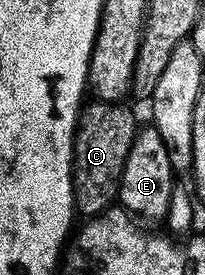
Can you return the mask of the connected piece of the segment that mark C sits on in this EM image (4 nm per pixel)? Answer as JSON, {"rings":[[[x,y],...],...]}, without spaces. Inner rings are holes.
{"rings":[[[92,99],[81,108],[72,144],[72,191],[76,194],[75,212],[84,213],[85,218],[104,212],[117,200],[120,192],[126,155],[130,155],[138,128],[135,115],[126,106]]]}

